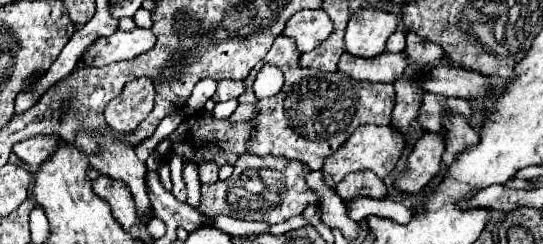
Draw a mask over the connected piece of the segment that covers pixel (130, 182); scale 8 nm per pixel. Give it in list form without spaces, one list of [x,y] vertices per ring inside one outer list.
[[[76,138],[74,146],[88,156],[88,162],[98,172],[122,180],[136,202],[136,210],[140,216],[148,214],[152,208],[148,184],[146,184],[146,164],[140,162],[134,154],[134,148],[124,146],[120,142],[112,142],[112,138]]]

